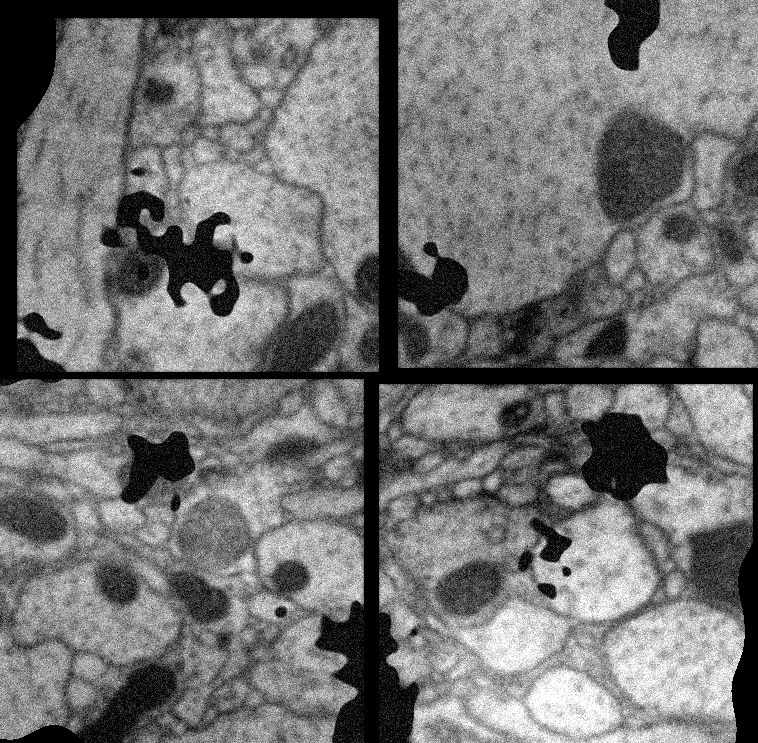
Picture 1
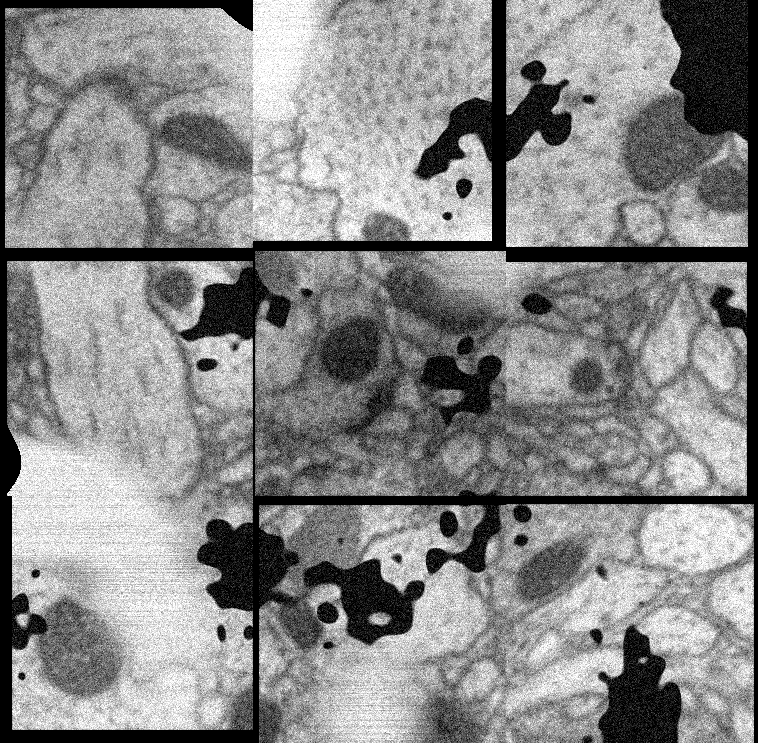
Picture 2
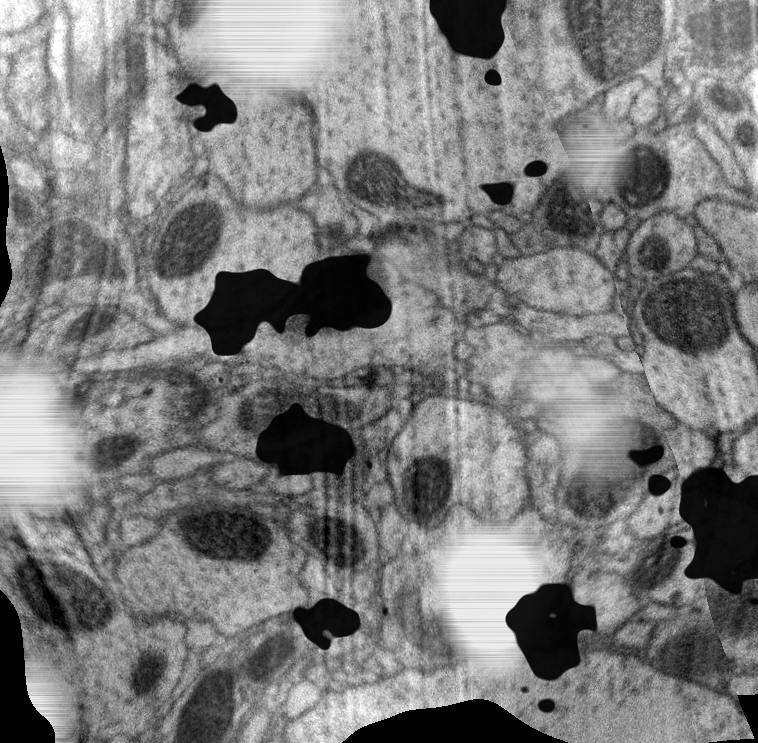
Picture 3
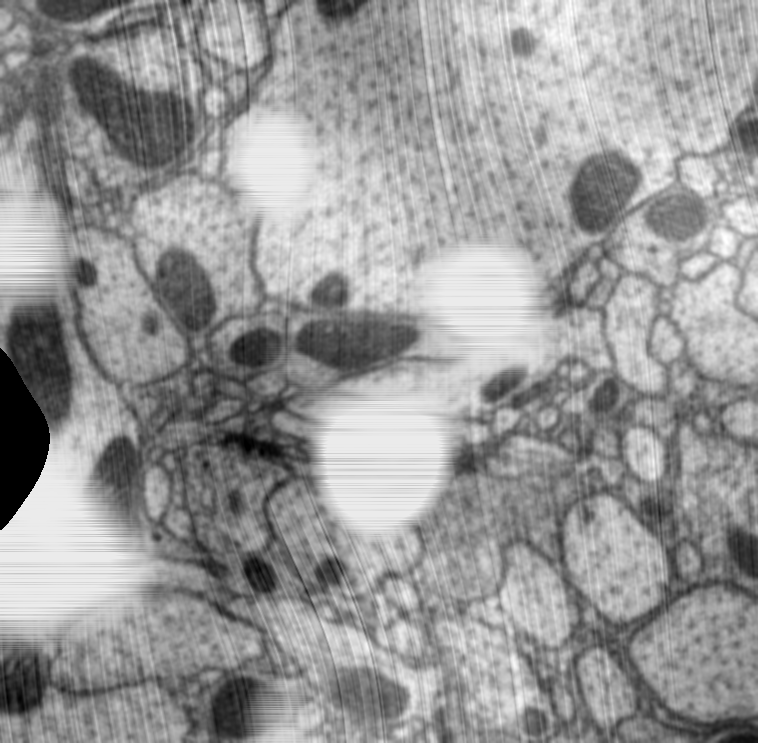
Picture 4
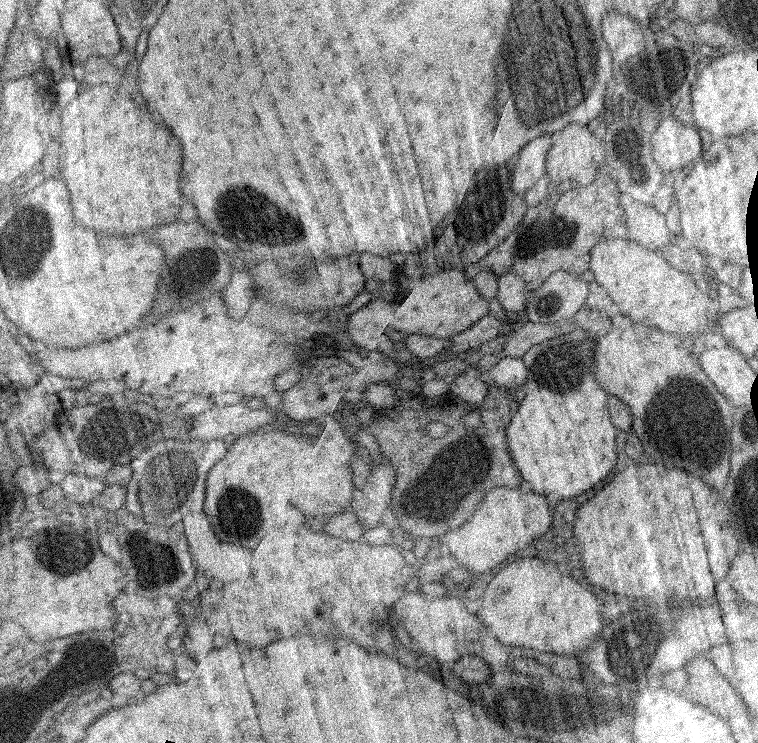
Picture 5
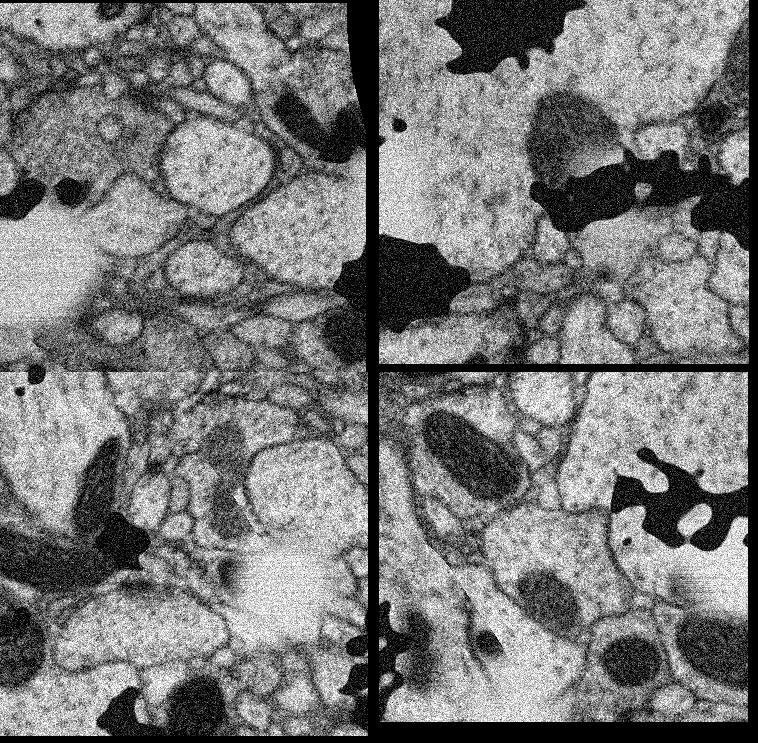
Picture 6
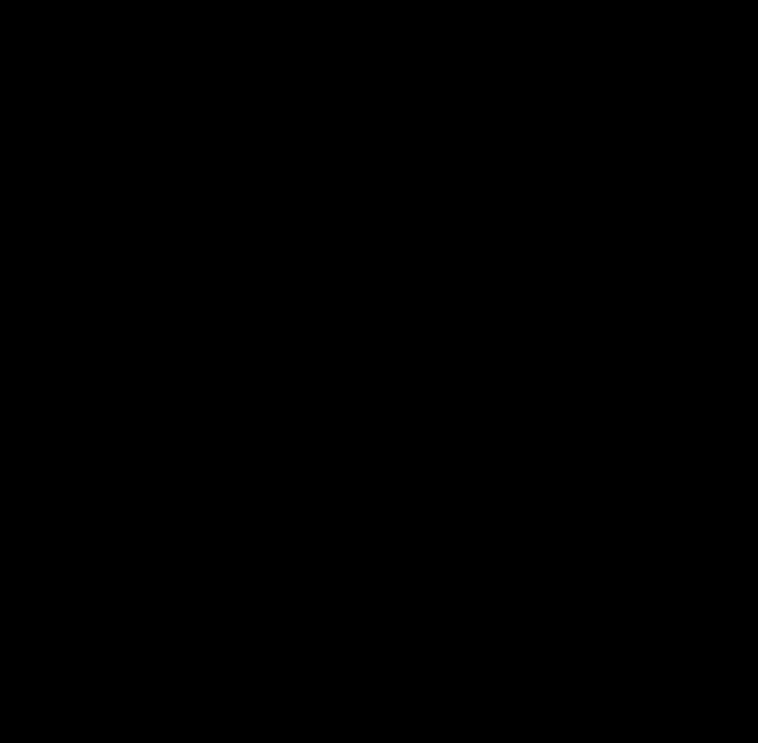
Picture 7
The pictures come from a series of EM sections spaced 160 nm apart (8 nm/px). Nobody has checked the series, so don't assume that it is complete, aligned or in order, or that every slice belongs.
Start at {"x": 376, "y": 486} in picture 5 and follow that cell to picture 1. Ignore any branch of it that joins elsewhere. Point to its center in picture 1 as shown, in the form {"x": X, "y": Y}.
{"x": 404, "y": 621}

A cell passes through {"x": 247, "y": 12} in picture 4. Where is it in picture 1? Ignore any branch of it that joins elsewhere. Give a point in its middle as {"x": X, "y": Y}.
{"x": 229, "y": 99}

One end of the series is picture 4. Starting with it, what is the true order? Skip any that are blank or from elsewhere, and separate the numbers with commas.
4, 6, 2, 1, 5, 3

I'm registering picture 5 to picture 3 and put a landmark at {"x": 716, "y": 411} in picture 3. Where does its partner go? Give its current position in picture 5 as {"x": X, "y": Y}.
{"x": 573, "y": 460}

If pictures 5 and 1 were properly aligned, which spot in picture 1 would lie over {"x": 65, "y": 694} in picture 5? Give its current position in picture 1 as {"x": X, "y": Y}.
{"x": 126, "y": 720}

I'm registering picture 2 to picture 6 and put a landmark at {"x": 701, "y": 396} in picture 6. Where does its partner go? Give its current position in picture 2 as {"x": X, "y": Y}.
{"x": 398, "y": 72}

